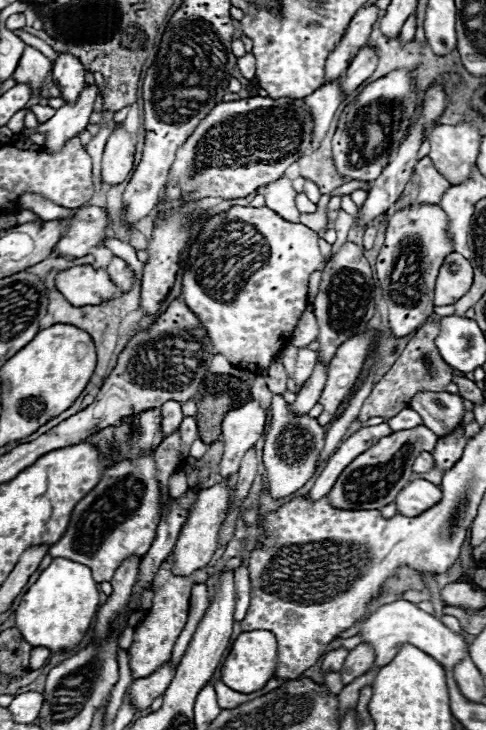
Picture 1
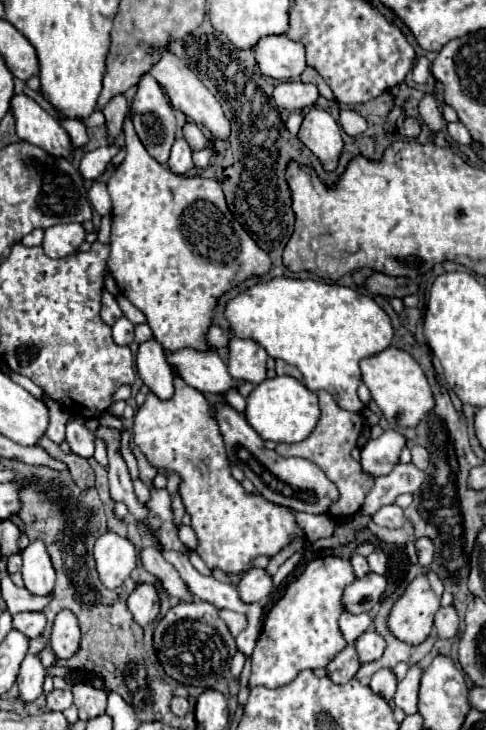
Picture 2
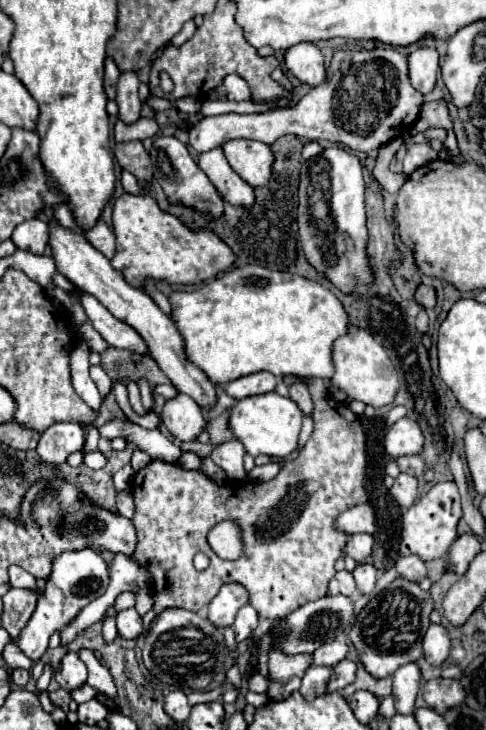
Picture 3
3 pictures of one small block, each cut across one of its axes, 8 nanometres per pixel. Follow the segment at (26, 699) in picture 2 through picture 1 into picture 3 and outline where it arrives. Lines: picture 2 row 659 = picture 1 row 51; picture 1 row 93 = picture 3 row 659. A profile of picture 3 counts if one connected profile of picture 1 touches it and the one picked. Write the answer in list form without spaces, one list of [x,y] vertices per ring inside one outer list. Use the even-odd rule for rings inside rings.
[[[86,548],[80,552],[64,552],[58,558],[54,558],[52,574],[46,582],[46,592],[40,594],[38,606],[30,618],[30,622],[20,632],[16,646],[34,662],[38,662],[44,652],[48,650],[48,640],[56,630],[62,630],[84,606],[88,606],[92,600],[102,596],[110,582],[110,570],[104,562],[102,554]]]

